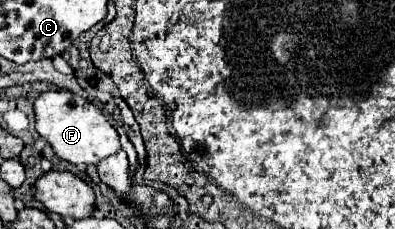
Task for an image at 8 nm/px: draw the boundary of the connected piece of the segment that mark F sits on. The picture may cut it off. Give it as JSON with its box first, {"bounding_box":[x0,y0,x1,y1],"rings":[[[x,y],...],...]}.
{"bounding_box":[33,91,121,165],"rings":[[[45,91],[33,103],[35,129],[49,141],[55,155],[75,165],[97,165],[101,159],[121,149],[119,135],[97,105],[89,99],[73,95],[71,91]]]}

